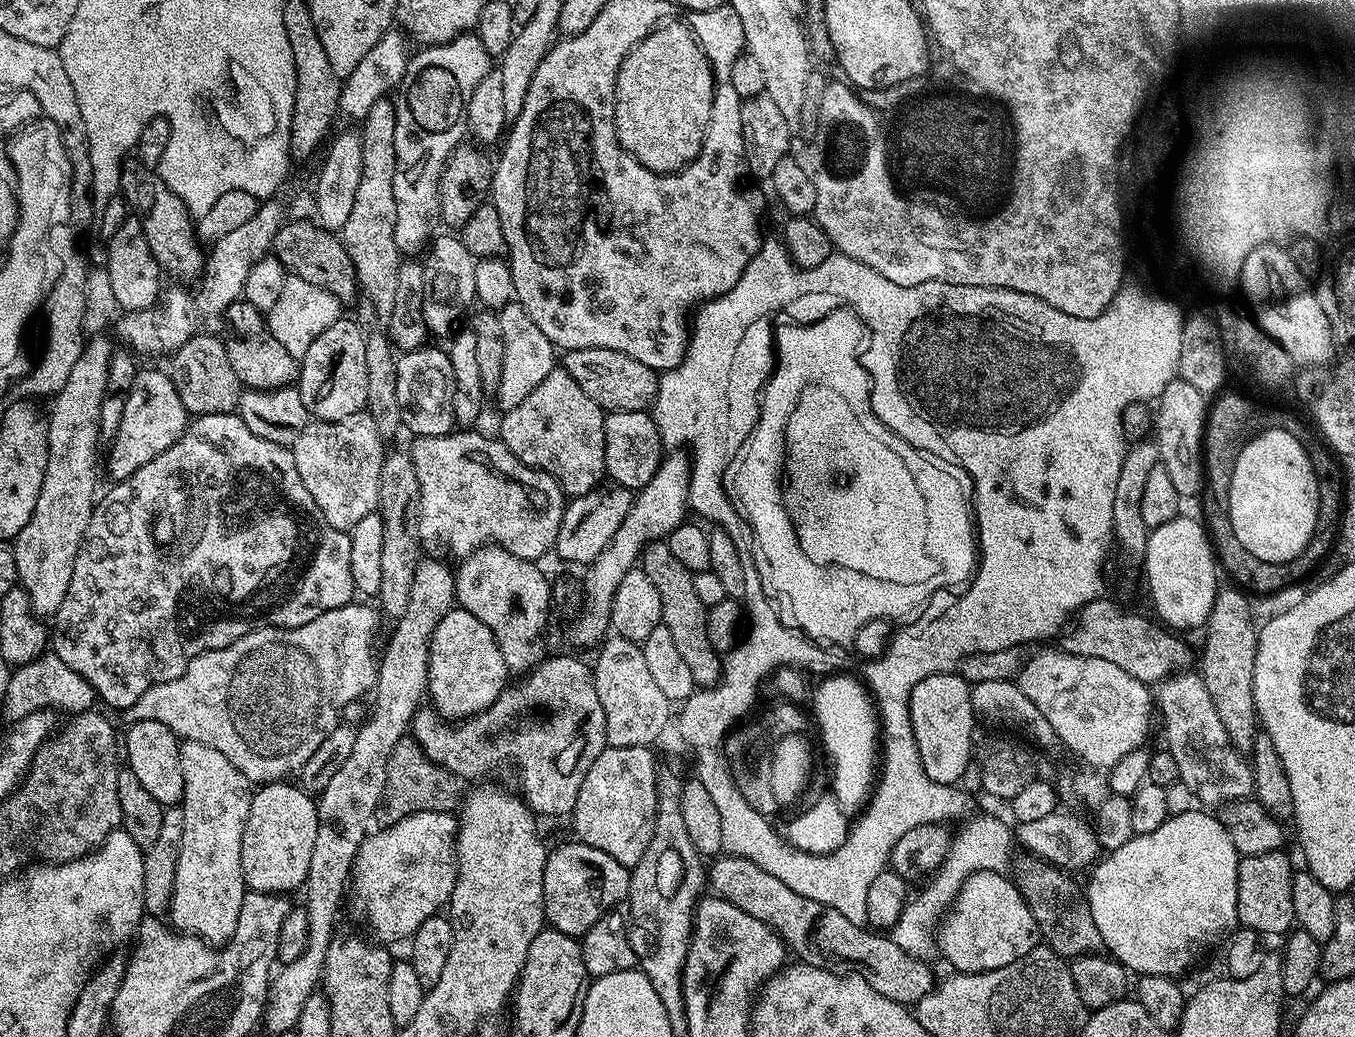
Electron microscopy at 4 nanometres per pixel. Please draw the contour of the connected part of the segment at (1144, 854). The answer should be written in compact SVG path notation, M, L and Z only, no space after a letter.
M1193 810L1169 816L1158 830L1150 830L1150 834L1141 836L1133 834L1126 846L1118 846L1118 850L1107 853L1091 869L1092 877L1088 880L1088 888L1086 884L1086 895L1094 926L1098 926L1098 934L1102 934L1102 945L1113 960L1137 977L1183 977L1183 972L1219 936L1227 937L1237 927L1241 855L1236 851L1234 842L1230 842L1224 823L1208 812L1211 811Z

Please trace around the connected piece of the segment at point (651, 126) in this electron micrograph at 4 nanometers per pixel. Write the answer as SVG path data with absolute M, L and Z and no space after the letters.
M670 21L628 52L615 88L615 128L620 145L640 165L664 175L679 172L700 153L715 92L712 68L693 31Z

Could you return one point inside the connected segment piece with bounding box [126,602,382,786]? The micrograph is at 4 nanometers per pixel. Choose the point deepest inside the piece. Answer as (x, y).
(267, 701)

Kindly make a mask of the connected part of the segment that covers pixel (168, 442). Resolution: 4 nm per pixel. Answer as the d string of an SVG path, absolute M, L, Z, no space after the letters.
M141 367L136 373L132 388L124 396L122 422L118 422L116 436L110 441L106 452L108 472L113 481L119 482L130 478L150 462L150 458L158 458L162 450L170 450L178 438L187 430L190 417L186 406L182 406L182 398L178 398L178 390L174 390L174 382L167 371L159 372L156 368Z

